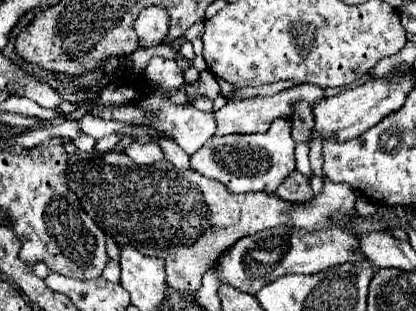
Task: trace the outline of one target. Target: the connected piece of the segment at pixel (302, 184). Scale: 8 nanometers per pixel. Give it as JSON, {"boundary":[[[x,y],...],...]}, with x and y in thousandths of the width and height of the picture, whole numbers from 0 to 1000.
{"boundary":[[[707,550],[663,608],[663,633],[673,633],[678,646],[692,646],[692,653],[740,653],[740,646],[750,646],[755,621],[745,608],[745,582],[731,563],[721,563],[716,550]]]}

